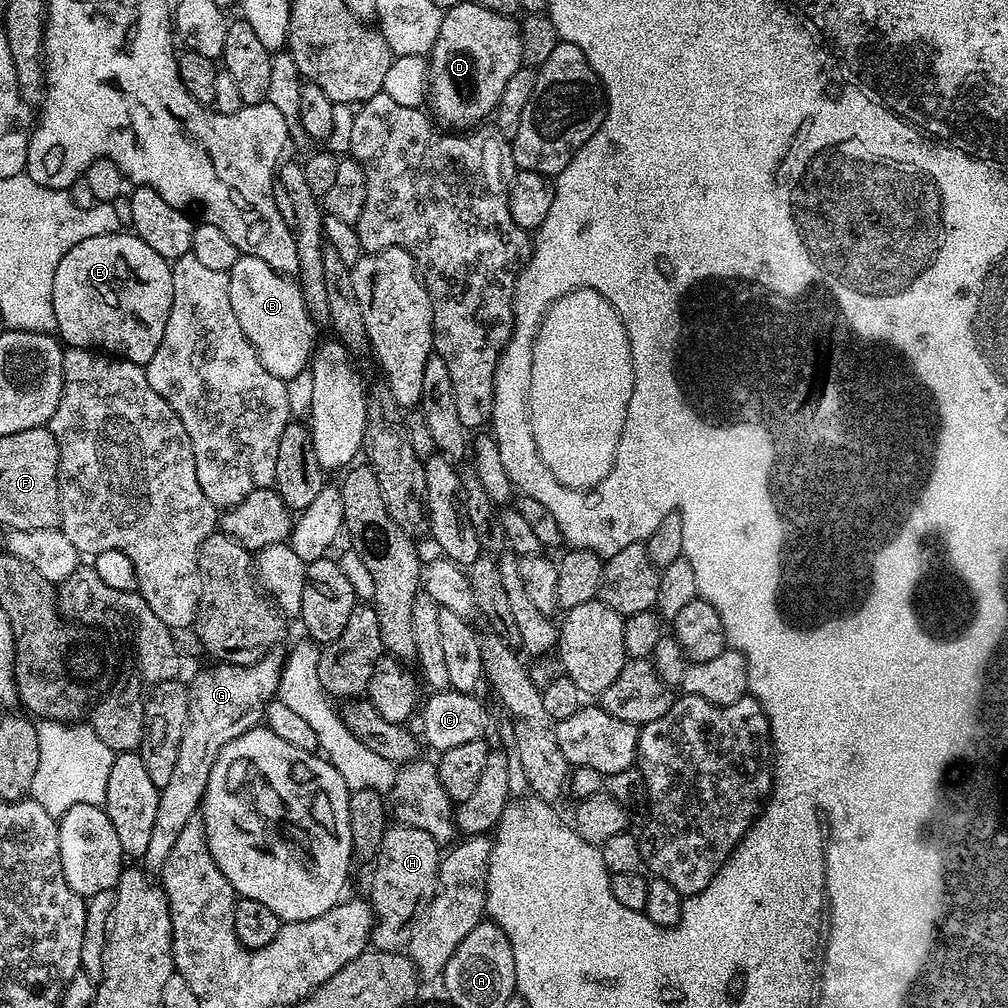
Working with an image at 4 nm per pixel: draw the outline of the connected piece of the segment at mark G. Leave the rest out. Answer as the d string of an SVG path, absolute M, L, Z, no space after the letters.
M276 654L263 656L253 664L222 664L219 662L211 665L213 668L204 668L193 680L190 680L188 690L188 721L182 742L178 746L178 762L174 762L174 771L170 774L170 783L160 789L158 798L158 818L153 833L150 834L150 843L146 854L142 858L145 869L159 870L164 867L166 858L170 858L170 849L174 847L174 841L178 834L182 834L186 822L196 816L201 809L206 790L206 782L210 780L210 770L214 768L214 762L222 750L234 738L238 738L243 732L257 727L265 719L269 702L280 691L280 674L282 671L281 657Z

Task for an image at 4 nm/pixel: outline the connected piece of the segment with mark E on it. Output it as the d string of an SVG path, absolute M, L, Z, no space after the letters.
M128 230L86 238L66 252L62 262L58 262L58 270L54 270L52 301L56 332L68 348L92 350L99 346L119 359L146 366L150 358L154 358L162 334L166 334L166 318L170 318L170 306L174 302L172 264L164 260L162 254L154 254L142 238Z

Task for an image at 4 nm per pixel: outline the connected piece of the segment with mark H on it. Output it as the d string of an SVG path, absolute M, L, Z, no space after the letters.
M393 823L376 851L372 872L372 939L371 947L378 952L398 952L408 947L412 931L427 912L440 886L441 845L414 826Z

